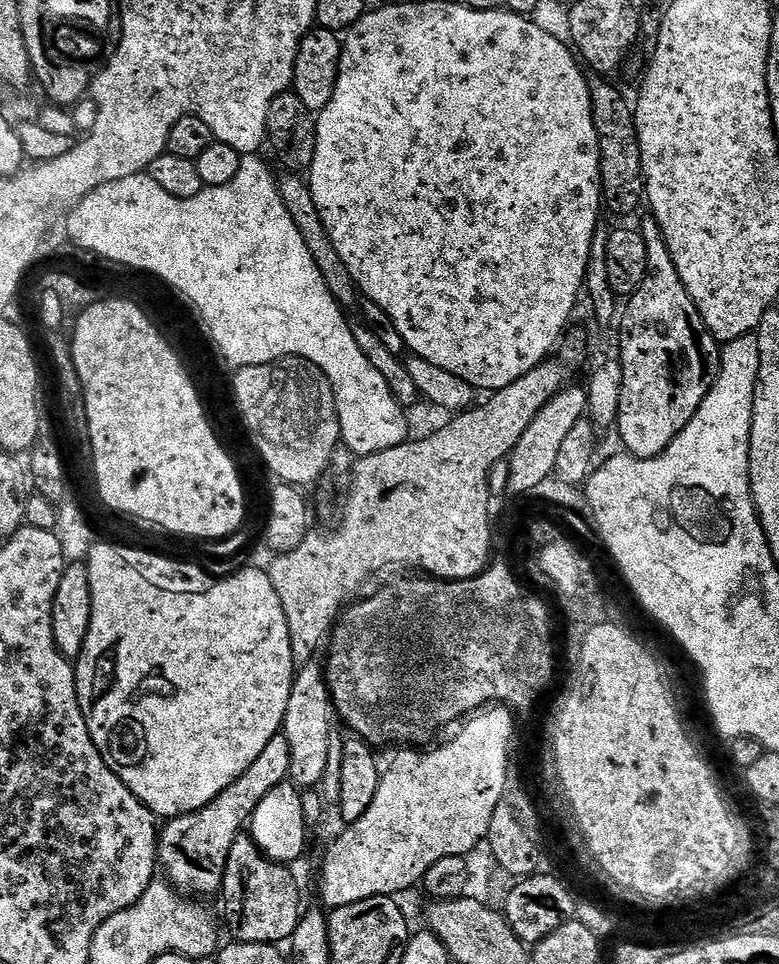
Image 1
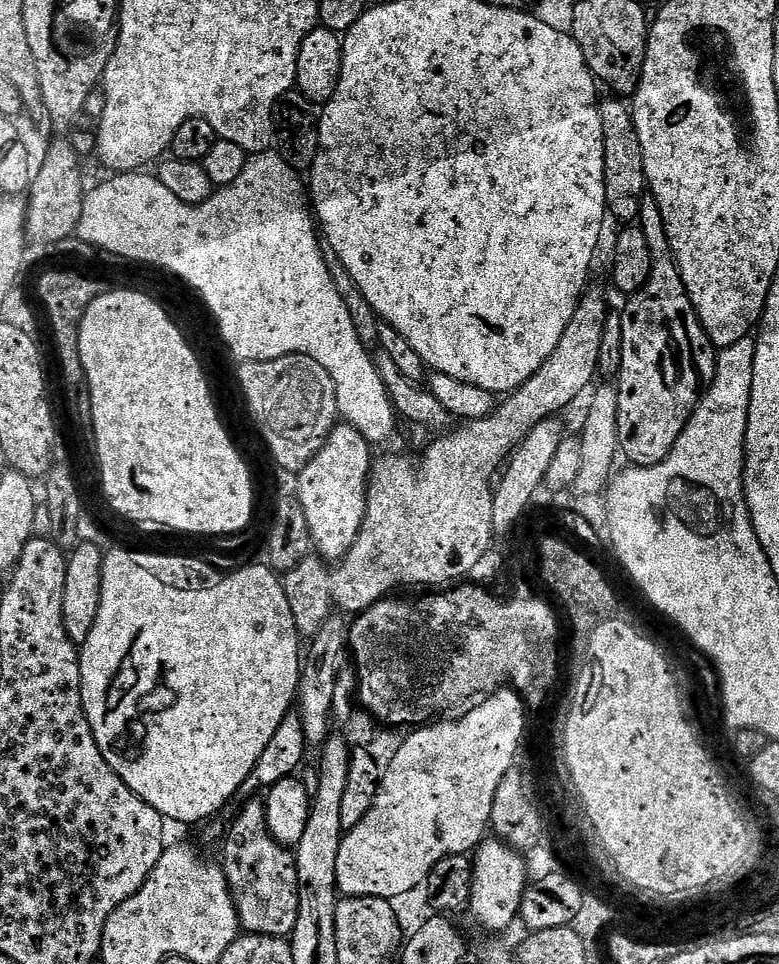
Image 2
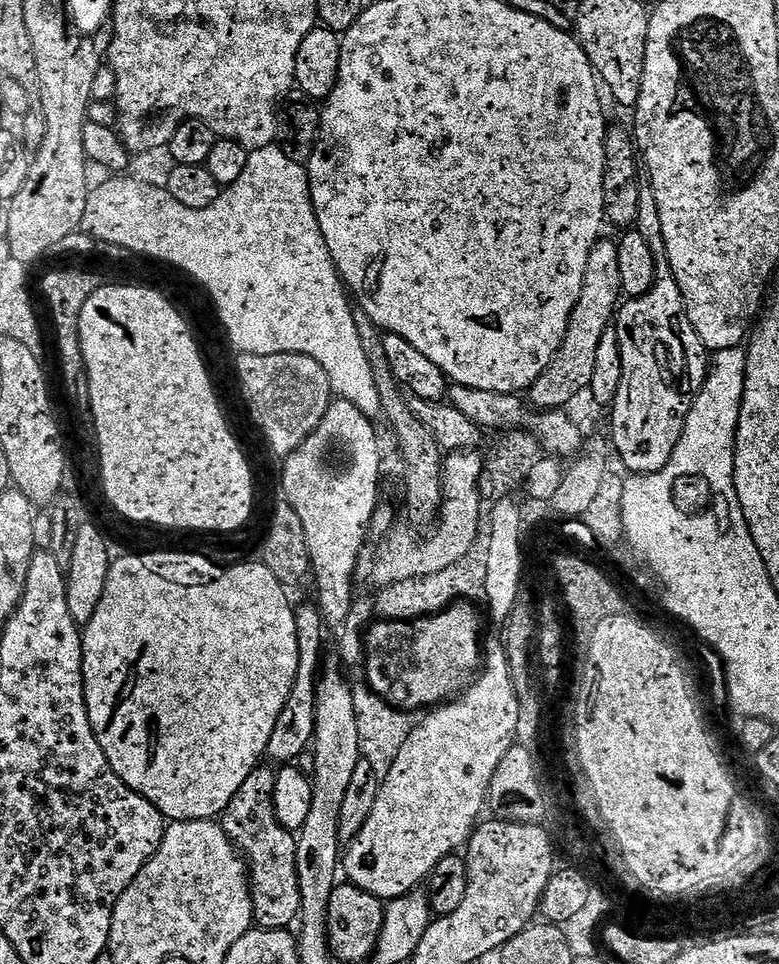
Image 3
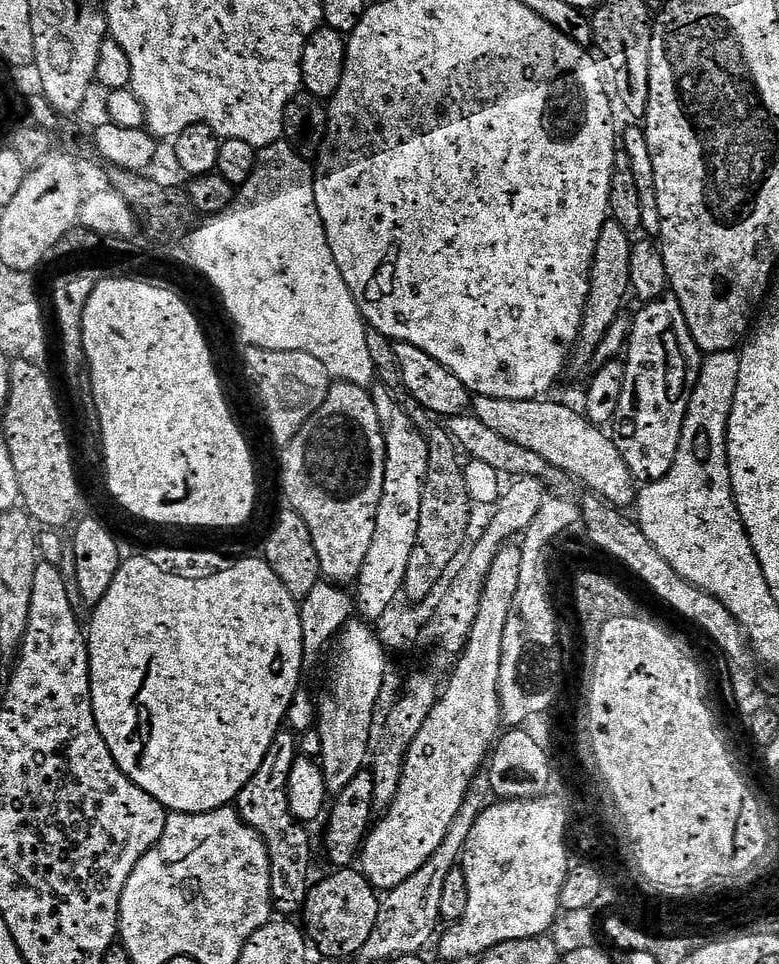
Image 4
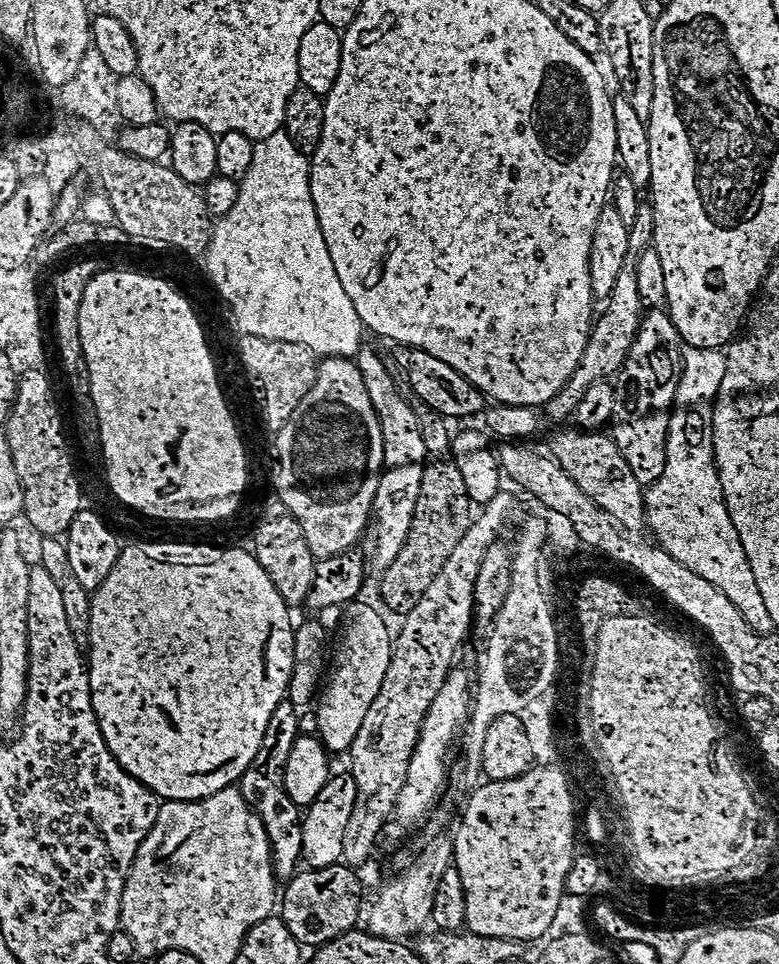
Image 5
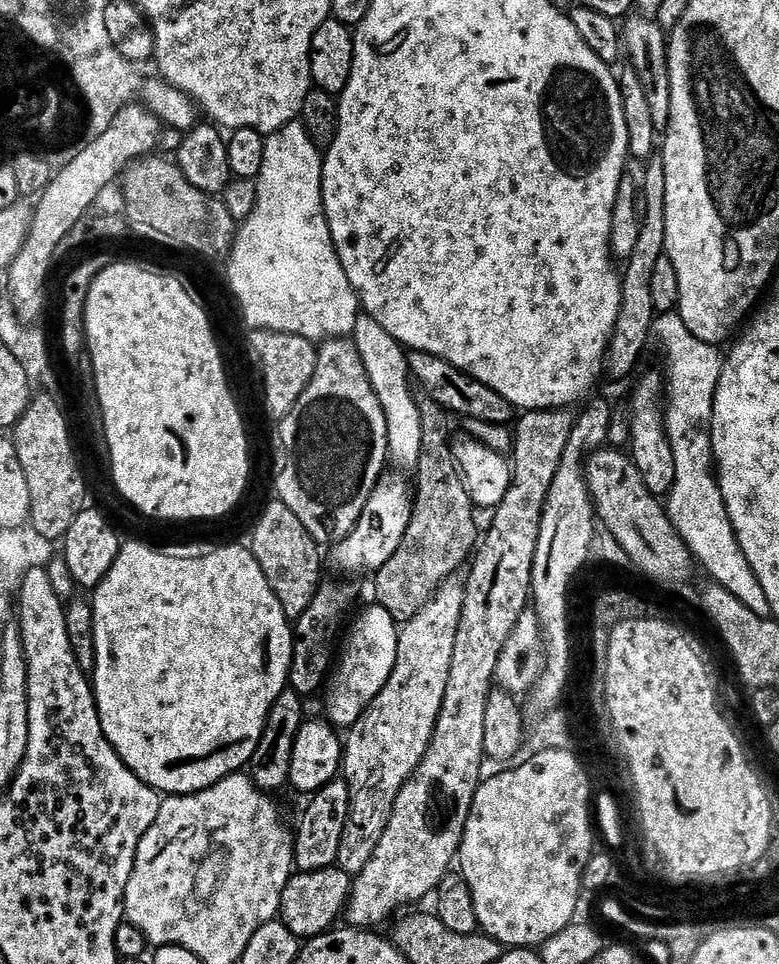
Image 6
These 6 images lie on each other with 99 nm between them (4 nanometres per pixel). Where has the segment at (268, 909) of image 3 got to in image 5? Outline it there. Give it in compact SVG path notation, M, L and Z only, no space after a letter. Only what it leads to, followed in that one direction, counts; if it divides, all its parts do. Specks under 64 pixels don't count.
M285 702L274 710L274 718L270 718L268 733L264 739L262 750L258 750L258 758L246 770L238 791L244 795L252 811L264 824L266 834L270 838L272 851L272 867L276 869L276 879L289 882L295 879L302 868L304 851L302 850L302 830L304 821L302 809L286 794L286 762L290 762L290 750L294 750L296 737L301 735L300 720L296 717L296 708L291 702Z

